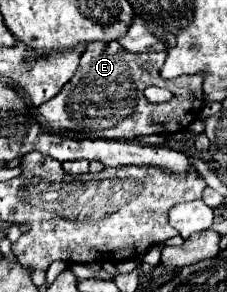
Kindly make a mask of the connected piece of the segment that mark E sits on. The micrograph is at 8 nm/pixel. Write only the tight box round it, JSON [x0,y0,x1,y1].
[35,41,205,141]

